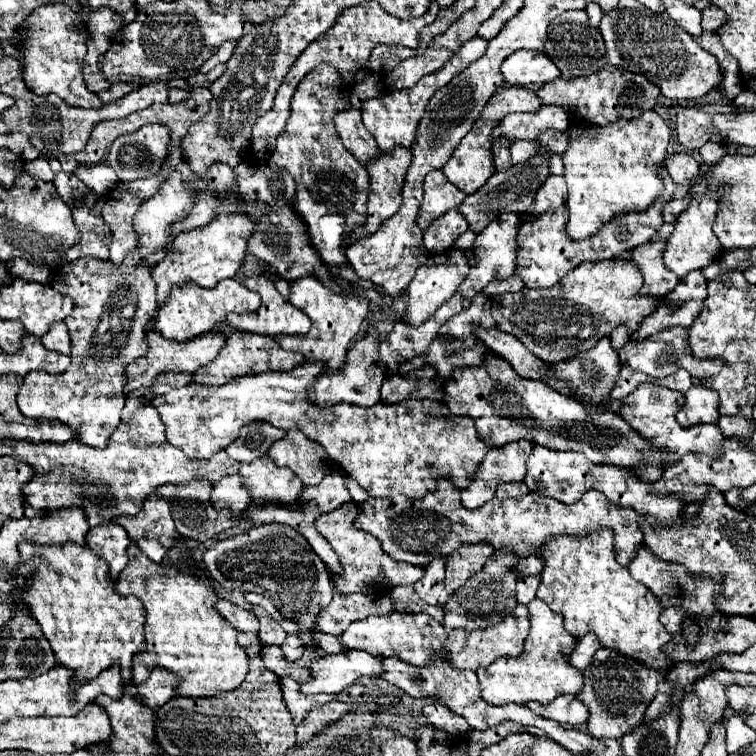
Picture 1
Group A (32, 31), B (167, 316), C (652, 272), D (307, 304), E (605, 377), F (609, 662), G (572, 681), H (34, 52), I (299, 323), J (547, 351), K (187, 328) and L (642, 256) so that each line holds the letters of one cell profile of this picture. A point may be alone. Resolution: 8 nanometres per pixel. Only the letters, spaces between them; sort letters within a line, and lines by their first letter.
A H
B K
C L
D
E
F
G
I
J

